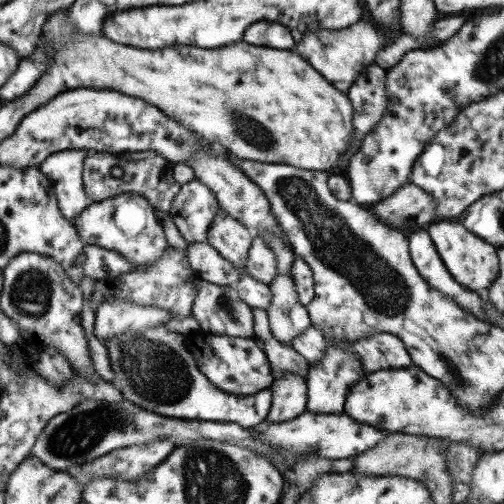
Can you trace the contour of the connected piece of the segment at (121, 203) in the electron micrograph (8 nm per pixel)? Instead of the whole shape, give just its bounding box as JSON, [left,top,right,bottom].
[73,192,170,271]

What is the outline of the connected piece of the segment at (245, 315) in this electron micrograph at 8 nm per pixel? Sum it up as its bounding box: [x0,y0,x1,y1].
[191,280,254,338]

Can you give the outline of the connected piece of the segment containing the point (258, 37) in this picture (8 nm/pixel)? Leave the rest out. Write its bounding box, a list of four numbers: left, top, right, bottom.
[243,21,295,50]

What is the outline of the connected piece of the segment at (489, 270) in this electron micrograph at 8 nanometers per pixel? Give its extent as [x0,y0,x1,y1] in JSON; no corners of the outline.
[428,219,500,292]

